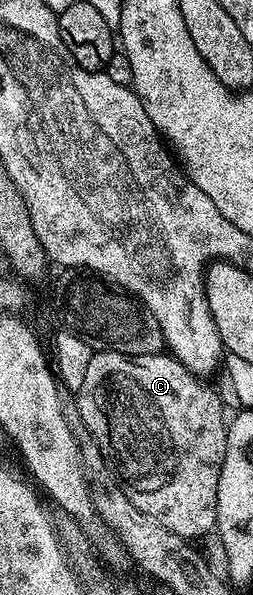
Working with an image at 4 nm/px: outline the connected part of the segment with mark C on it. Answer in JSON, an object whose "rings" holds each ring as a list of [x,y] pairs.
{"rings":[[[98,351],[91,357],[87,364],[87,374],[83,385],[75,393],[77,411],[81,415],[80,426],[86,427],[94,441],[99,445],[105,460],[113,468],[118,483],[121,484],[123,493],[135,505],[135,509],[143,509],[147,517],[155,517],[155,521],[163,521],[171,533],[179,533],[179,537],[190,541],[197,541],[200,535],[212,532],[217,525],[217,494],[219,493],[219,473],[223,469],[223,461],[227,453],[227,414],[221,399],[208,387],[204,378],[198,377],[192,371],[188,371],[172,354],[160,355],[124,355],[118,351]]]}

